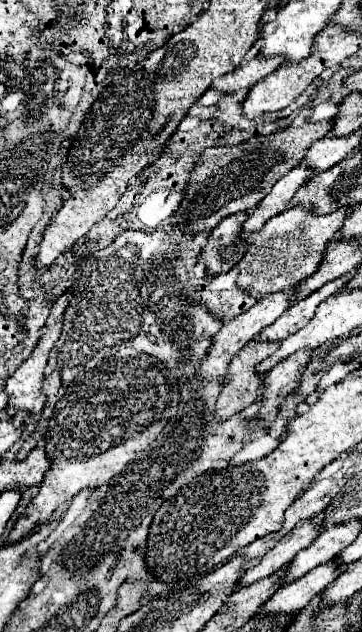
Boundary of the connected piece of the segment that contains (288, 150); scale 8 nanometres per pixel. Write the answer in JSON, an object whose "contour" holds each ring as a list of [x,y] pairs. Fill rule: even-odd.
{"contour":[[[332,120],[322,122],[306,122],[302,126],[288,126],[270,136],[254,136],[236,146],[216,146],[208,148],[200,160],[192,178],[186,186],[186,196],[182,206],[174,216],[178,216],[186,234],[200,234],[204,230],[212,230],[230,214],[246,212],[258,206],[258,202],[272,190],[274,182],[282,178],[282,174],[290,172],[294,166],[302,162],[306,150],[316,140],[324,138],[332,132]]]}

